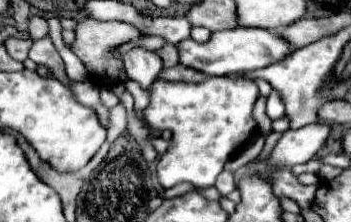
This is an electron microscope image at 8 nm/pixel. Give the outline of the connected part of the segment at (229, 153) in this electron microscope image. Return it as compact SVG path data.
M207 76L199 84L157 78L149 88L149 106L143 110L143 120L151 130L171 130L173 134L173 144L159 160L161 186L173 188L181 182L191 182L197 188L213 186L223 164L251 140L257 128L251 116L257 96L257 84L243 80L243 76Z

